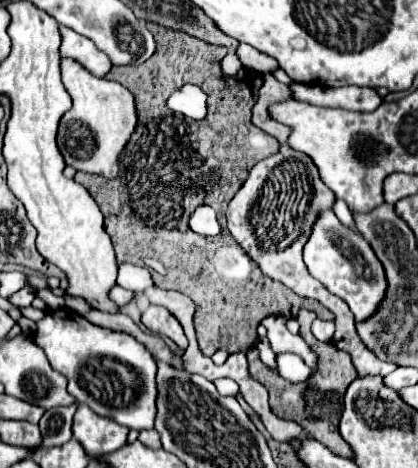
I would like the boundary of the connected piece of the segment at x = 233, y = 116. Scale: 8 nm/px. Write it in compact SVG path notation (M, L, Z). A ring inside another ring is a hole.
M147 24L157 40L157 52L141 66L119 66L107 72L105 78L117 80L135 96L137 108L137 128L131 134L131 142L127 142L123 150L123 158L119 158L119 174L115 178L99 178L97 174L75 172L75 182L83 184L97 206L105 216L105 230L113 240L113 248L119 262L141 264L145 258L157 258L167 268L167 276L153 274L155 286L163 290L179 290L187 294L195 302L195 330L199 348L205 356L213 356L217 350L227 350L229 354L247 350L255 342L259 322L269 314L283 314L287 318L295 318L301 308L307 308L317 314L321 320L333 320L333 314L315 300L307 300L297 296L293 290L275 282L259 270L259 266L245 254L245 250L227 234L225 216L219 218L223 230L219 236L199 236L189 228L189 216L197 206L209 204L209 198L215 198L215 208L227 208L227 198L233 198L239 186L245 182L249 170L255 162L275 154L279 150L279 142L251 124L251 108L255 104L255 90L249 84L251 78L223 78L221 74L221 46L207 44L195 36L183 34L181 30L167 30L165 26ZM183 84L197 84L209 96L209 112L201 122L189 120L181 114L173 114L167 108L167 98L179 90ZM225 198L225 206L217 206L217 202Z

